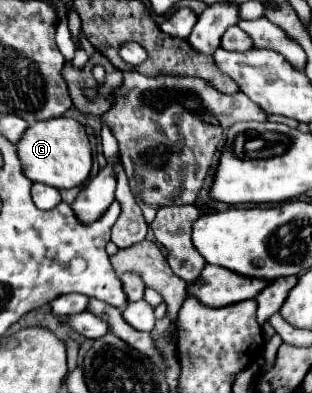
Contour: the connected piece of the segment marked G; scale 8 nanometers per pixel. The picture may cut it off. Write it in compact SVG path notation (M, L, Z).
M50 118L44 122L36 122L26 128L24 136L16 144L24 174L30 182L42 182L48 186L54 186L58 190L62 188L76 188L82 186L92 168L92 150L86 136L86 130L80 122L72 118Z

